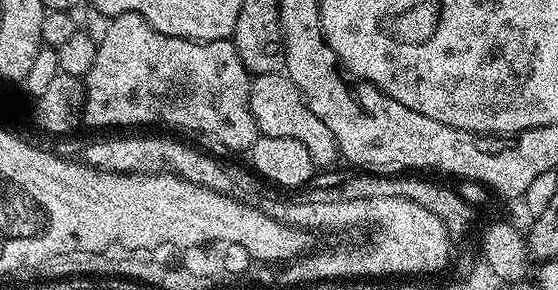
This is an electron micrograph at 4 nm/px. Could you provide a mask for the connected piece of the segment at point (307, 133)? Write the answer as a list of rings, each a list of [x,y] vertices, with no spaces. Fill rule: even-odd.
[[[285,72],[260,75],[251,80],[250,110],[261,136],[299,140],[304,143],[304,147],[308,147],[308,155],[312,155],[319,166],[330,165],[334,160],[339,160],[338,144],[332,131],[328,131],[328,127],[324,127],[324,119],[317,117],[312,107],[308,107],[304,95],[300,95],[296,83],[292,83]]]

